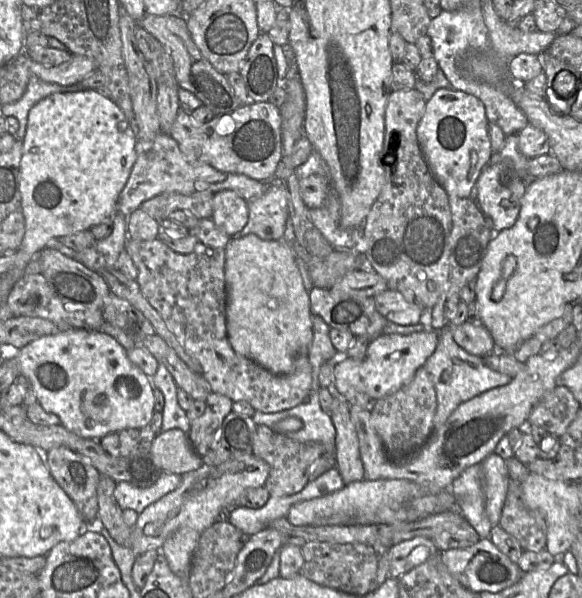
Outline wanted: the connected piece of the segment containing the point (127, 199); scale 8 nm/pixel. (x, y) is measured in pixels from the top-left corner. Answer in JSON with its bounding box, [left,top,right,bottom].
[117,132,277,216]

